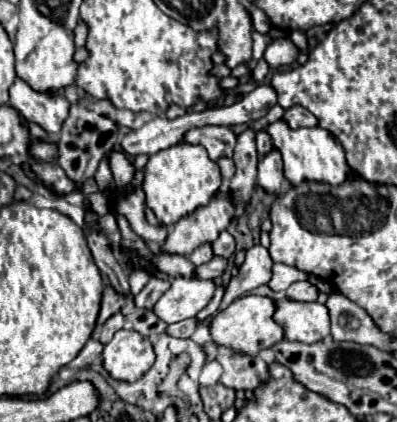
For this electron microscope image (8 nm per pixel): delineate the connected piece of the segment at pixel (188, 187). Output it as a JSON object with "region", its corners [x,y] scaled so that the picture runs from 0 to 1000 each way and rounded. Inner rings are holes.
{"region":[[[441,341],[395,365],[375,370],[360,398],[360,455],[365,483],[390,502],[395,521],[431,536],[451,517],[481,507],[491,493],[516,488],[557,441],[557,408],[547,384],[521,374],[511,346],[486,341]]]}

